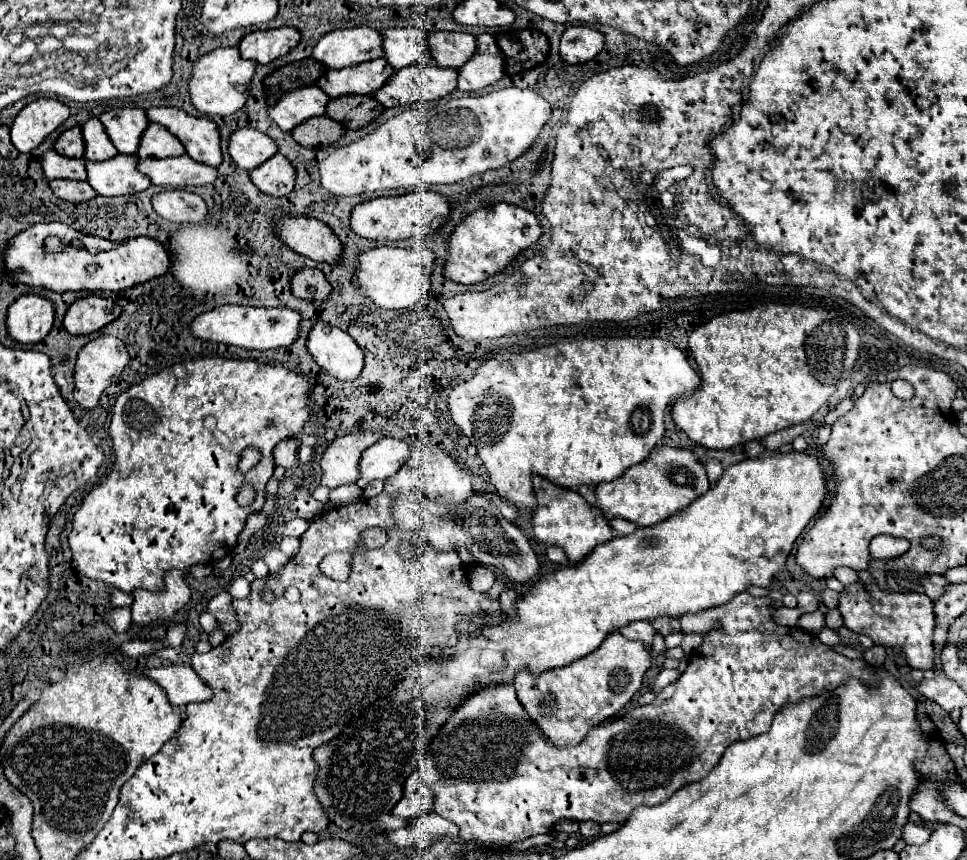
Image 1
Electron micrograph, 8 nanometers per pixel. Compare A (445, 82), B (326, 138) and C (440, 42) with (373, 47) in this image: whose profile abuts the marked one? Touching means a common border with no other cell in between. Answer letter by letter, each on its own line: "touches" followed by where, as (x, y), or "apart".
A: apart
B: apart
C: apart

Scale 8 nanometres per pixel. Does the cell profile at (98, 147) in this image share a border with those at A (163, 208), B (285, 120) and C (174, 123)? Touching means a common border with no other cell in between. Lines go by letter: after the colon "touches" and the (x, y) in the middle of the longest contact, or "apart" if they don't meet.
A: apart
B: apart
C: apart

